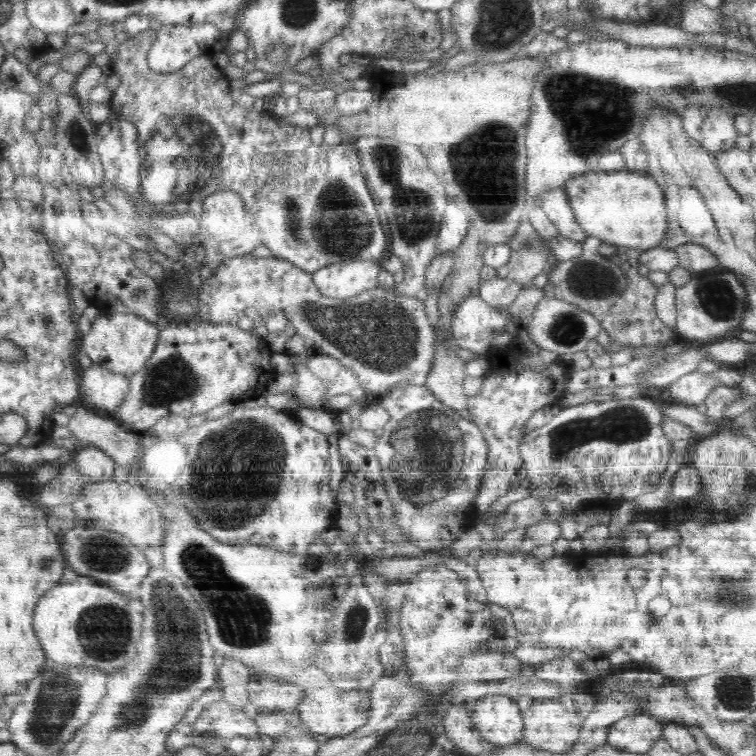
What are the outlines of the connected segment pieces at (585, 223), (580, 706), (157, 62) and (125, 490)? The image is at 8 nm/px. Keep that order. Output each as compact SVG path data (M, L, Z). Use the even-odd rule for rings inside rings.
M589 171L569 179L564 188L582 230L607 243L628 248L658 248L668 234L665 195L658 181L640 171Z
M576 689L572 691L572 694L562 693L554 699L536 699L525 702L522 710L524 723L522 742L543 751L566 752L578 740L584 721L596 706L595 694L592 692L582 694L582 692L585 691Z
M182 24L182 26L156 26L157 36L147 55L147 67L152 72L170 74L182 70L195 58L210 57L222 59L228 48L228 37L213 24Z
M112 480L88 483L82 488L78 500L71 505L80 523L100 526L102 529L117 532L120 536L126 536L145 552L149 549L157 550L162 544L162 513L159 512L158 503L154 502L154 498L150 498L149 489L140 484L134 484L132 481L116 483Z

